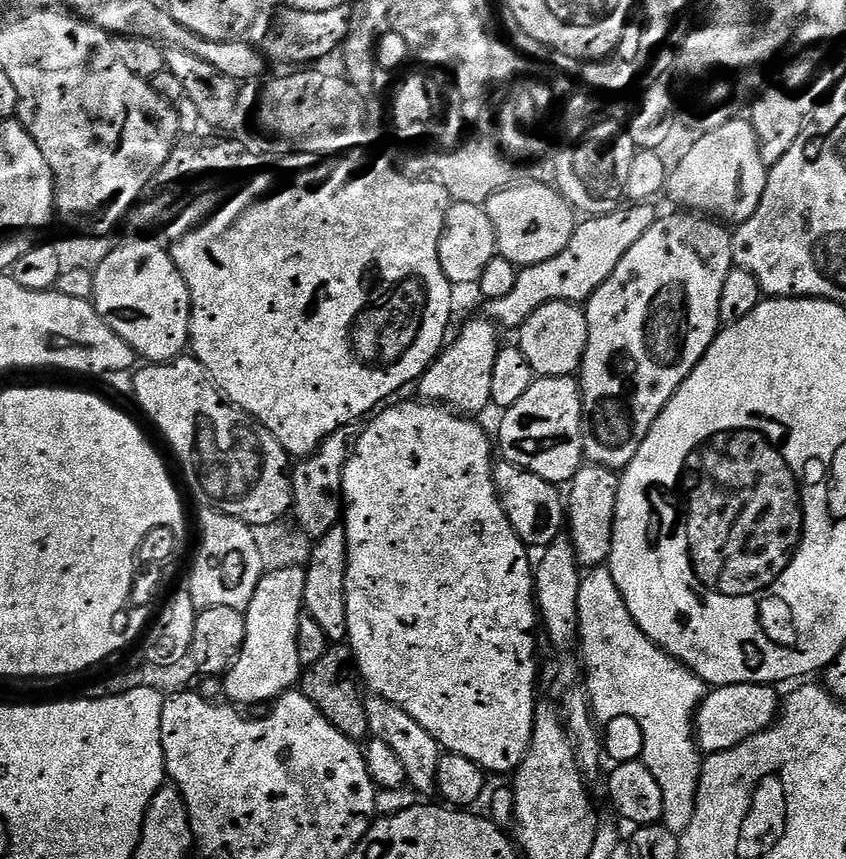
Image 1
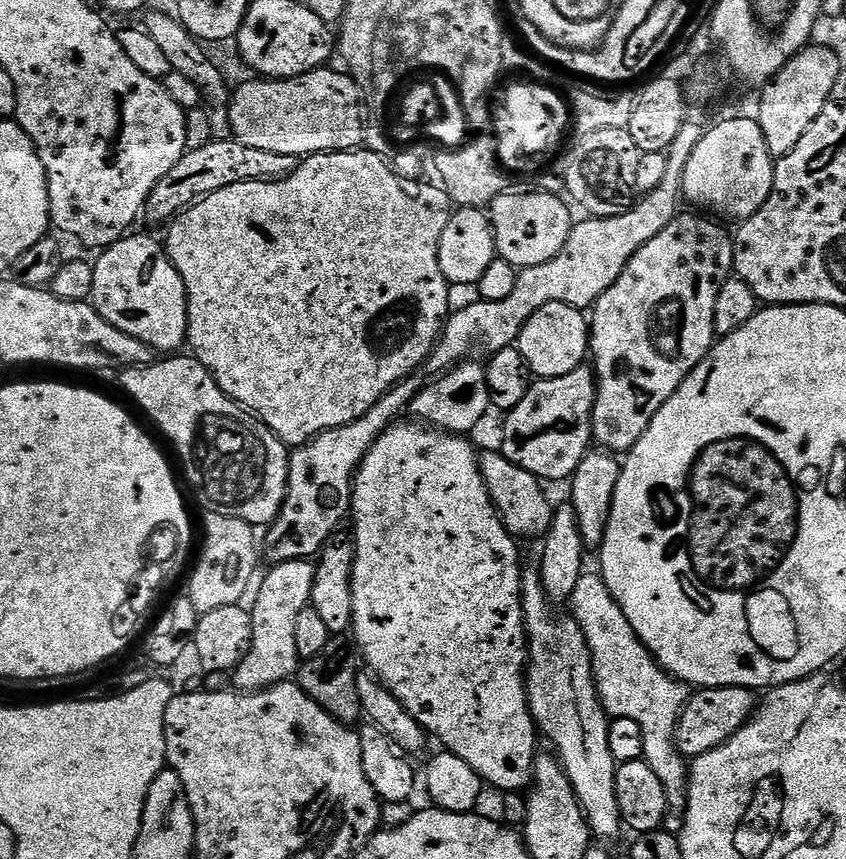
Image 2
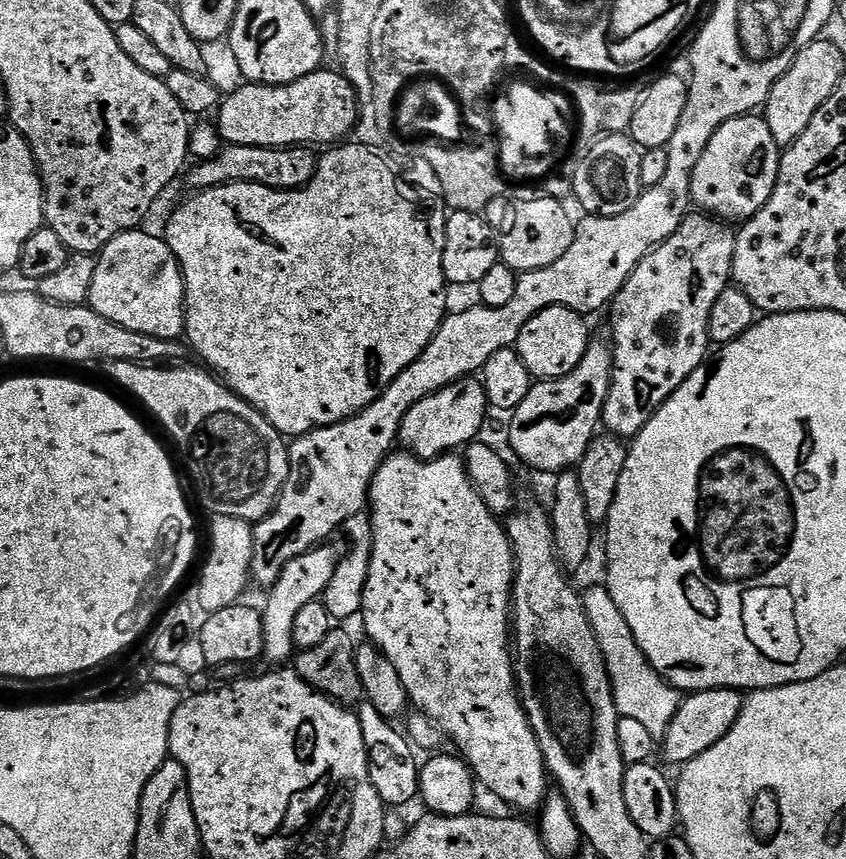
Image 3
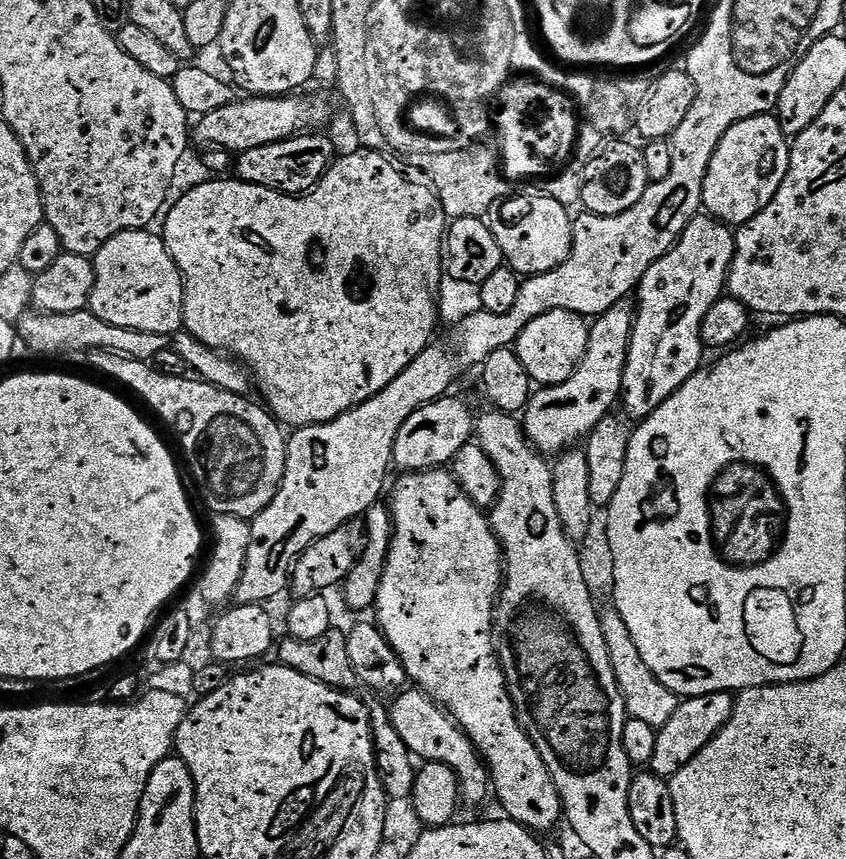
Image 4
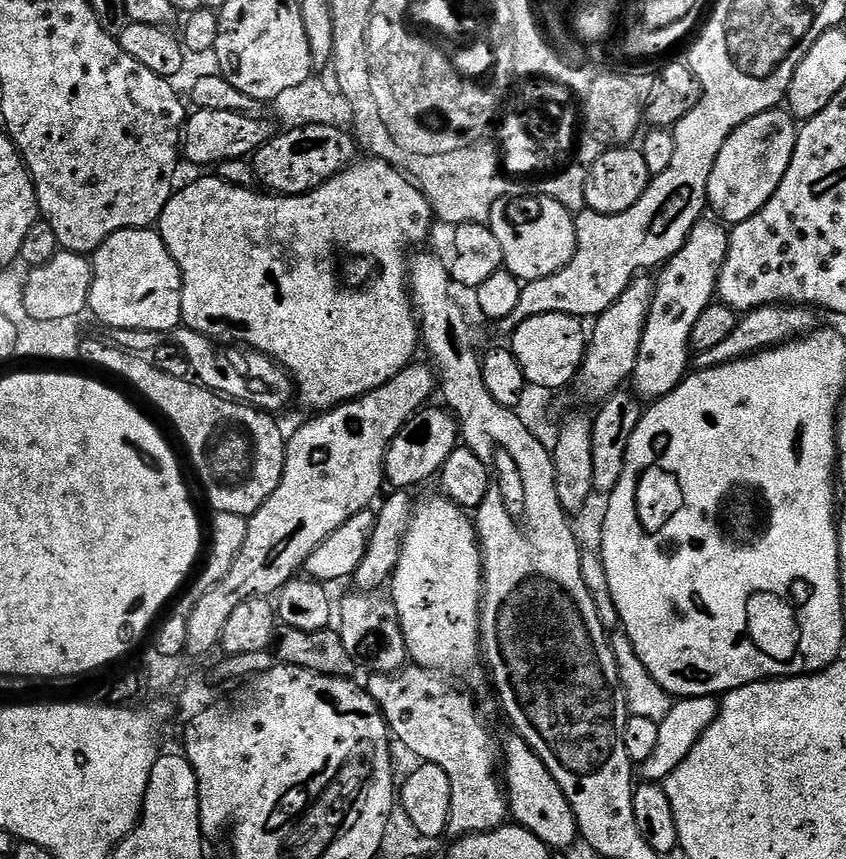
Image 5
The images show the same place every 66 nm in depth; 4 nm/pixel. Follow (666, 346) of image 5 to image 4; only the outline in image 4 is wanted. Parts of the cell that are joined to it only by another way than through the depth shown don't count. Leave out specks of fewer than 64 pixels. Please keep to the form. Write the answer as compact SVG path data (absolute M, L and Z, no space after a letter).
M698 214L682 230L680 239L646 274L640 277L638 287L634 292L634 319L632 321L632 337L628 347L628 357L624 367L624 390L622 393L622 408L633 421L639 422L662 402L671 396L687 382L695 372L702 367L700 359L706 355L706 349L700 341L702 318L714 302L725 295L728 283L728 271L736 253L736 237L733 229L721 220L707 214Z

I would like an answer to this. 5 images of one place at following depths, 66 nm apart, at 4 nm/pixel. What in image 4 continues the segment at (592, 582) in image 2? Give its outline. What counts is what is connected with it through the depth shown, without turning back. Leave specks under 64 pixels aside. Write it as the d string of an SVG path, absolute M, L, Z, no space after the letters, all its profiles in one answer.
M608 606L600 612L602 638L606 638L606 650L610 650L610 666L614 666L614 678L618 678L620 693L624 699L624 711L629 717L638 722L646 722L659 730L670 722L676 707L680 705L681 697L671 692L642 662L642 654L638 654L638 646L634 646L634 638L630 638L630 630L626 622L622 622L622 614L618 614L615 607Z

